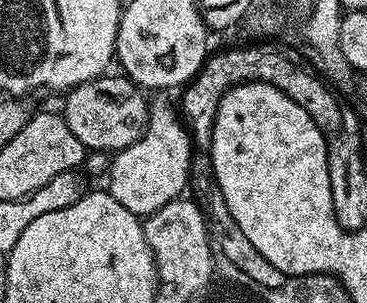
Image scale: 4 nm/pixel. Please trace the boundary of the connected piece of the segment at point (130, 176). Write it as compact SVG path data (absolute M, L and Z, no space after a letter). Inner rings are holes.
M154 104L148 124L138 142L113 155L108 191L122 206L141 218L154 213L183 195L191 179L194 145L177 111L164 104Z

